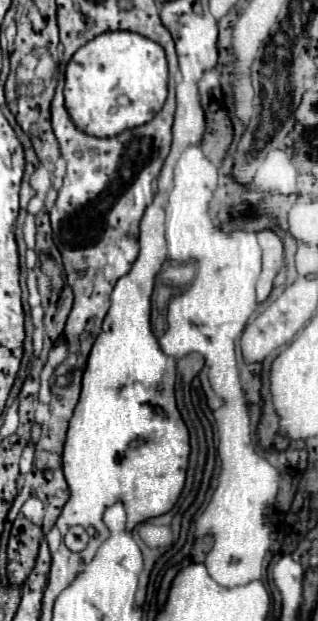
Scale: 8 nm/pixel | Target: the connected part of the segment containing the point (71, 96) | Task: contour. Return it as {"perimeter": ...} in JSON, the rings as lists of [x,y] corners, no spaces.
{"perimeter":[[[102,33],[74,53],[66,67],[66,109],[88,135],[114,137],[124,129],[148,123],[168,93],[168,61],[164,49],[140,33]]]}

